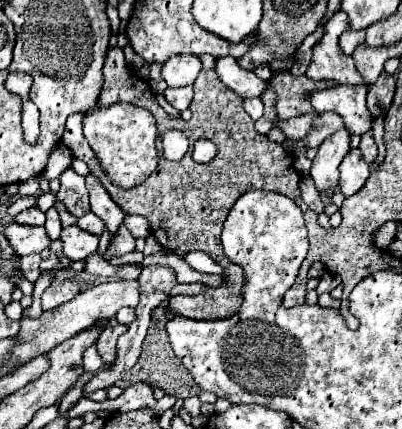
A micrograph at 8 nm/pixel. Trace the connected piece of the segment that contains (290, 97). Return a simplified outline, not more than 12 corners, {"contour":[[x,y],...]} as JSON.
{"contour":[[279,72],[269,80],[283,120],[315,112],[307,96],[337,86]]}

